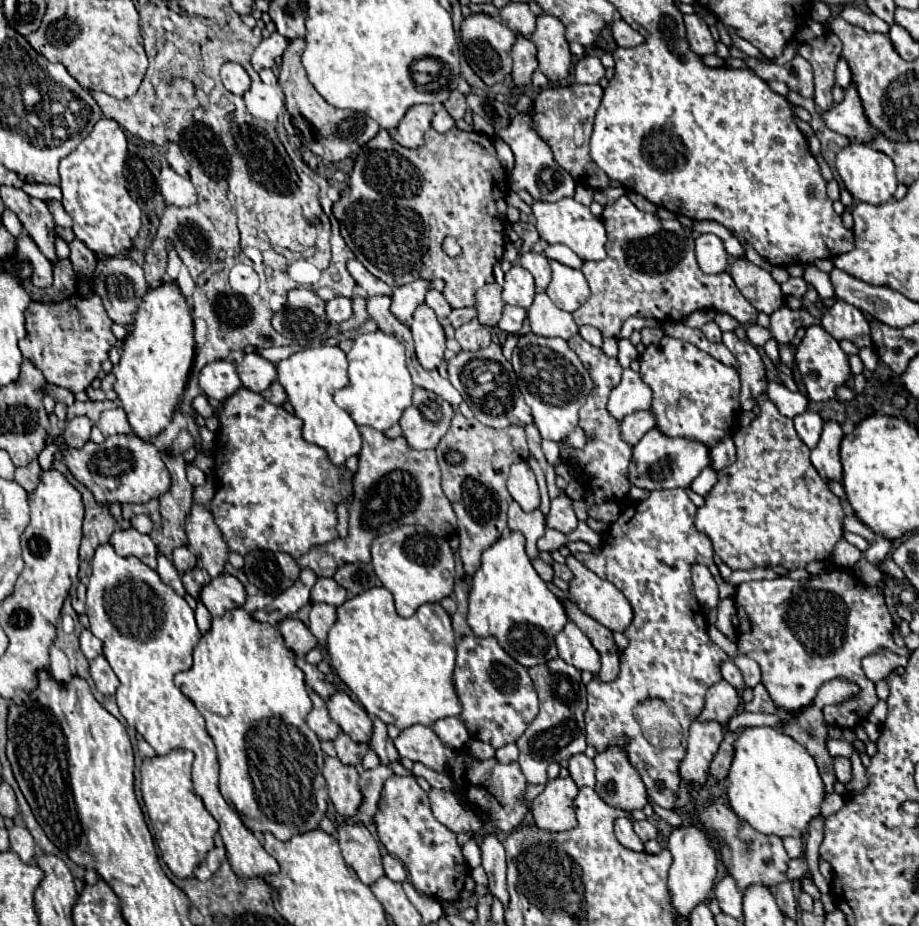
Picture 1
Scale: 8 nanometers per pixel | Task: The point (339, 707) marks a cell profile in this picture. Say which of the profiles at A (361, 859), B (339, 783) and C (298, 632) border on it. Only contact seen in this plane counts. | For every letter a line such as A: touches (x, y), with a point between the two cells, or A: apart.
A: apart
B: apart
C: apart

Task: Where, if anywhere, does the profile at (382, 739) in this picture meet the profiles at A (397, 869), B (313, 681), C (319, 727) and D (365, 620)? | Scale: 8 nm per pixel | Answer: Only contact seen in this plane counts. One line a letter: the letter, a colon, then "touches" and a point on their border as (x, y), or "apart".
A: apart
B: apart
C: apart
D: touches (379, 719)

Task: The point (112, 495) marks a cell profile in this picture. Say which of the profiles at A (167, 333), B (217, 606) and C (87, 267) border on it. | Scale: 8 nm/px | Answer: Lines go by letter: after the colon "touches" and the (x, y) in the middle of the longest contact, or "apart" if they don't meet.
A: touches (140, 437)
B: apart
C: apart

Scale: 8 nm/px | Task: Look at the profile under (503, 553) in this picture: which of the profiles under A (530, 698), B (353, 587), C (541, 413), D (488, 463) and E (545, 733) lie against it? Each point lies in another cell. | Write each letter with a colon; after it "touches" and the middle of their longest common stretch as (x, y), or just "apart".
A: touches (502, 648)
B: apart
C: apart
D: touches (483, 552)
E: touches (544, 662)

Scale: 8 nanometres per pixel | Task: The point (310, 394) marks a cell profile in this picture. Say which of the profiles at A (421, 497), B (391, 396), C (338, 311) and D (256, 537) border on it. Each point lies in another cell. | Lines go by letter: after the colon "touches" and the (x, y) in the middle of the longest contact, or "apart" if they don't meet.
A: touches (361, 440)
B: touches (343, 388)
C: apart
D: touches (315, 443)

